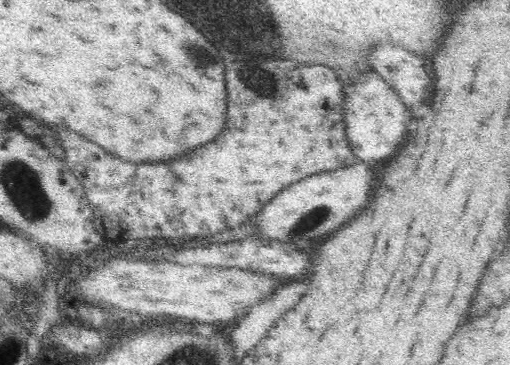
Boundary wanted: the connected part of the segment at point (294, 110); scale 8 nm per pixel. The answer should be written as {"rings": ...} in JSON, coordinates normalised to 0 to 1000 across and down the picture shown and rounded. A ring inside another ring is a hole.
{"rings":[[[522,167],[522,178],[506,178],[506,189],[475,189],[475,178],[443,178],[443,249],[447,249],[447,299],[443,299],[443,310],[447,310],[447,332],[443,332],[443,353],[435,359],[435,370],[427,370],[420,386],[412,386],[412,392],[404,392],[404,397],[396,397],[396,403],[388,403],[388,408],[376,408],[373,419],[361,419],[357,430],[349,430],[349,436],[337,436],[337,441],[325,441],[325,447],[255,447],[255,441],[239,441],[239,436],[231,436],[227,425],[220,425],[220,419],[208,419],[196,397],[188,397],[188,392],[176,392],[173,381],[161,381],[153,364],[145,364],[145,359],[137,359],[137,353],[129,353],[129,348],[114,348],[110,353],[110,364],[114,364],[114,375],[122,381],[122,403],[125,403],[125,441],[129,441],[129,452],[133,452],[133,463],[137,474],[153,490],[153,496],[165,510],[169,540],[173,542],[176,567],[182,573],[182,600],[188,605],[202,605],[206,616],[231,616],[227,622],[229,644],[235,644],[235,655],[243,660],[243,685],[251,685],[253,679],[267,671],[280,674],[308,674],[308,677],[335,677],[339,671],[351,666],[367,666],[373,660],[396,663],[410,660],[414,655],[439,652],[449,644],[457,644],[465,625],[475,614],[482,611],[482,600],[490,600],[494,589],[502,589],[502,578],[514,567],[514,562],[522,562],[545,523],[553,523],[561,507],[569,507],[569,501],[576,501],[576,496],[588,496],[588,490],[596,490],[596,485],[604,485],[608,474],[635,474],[635,468],[651,468],[651,463],[667,463],[667,458],[678,458],[690,436],[694,436],[694,419],[690,419],[690,403],[686,403],[686,392],[682,392],[682,381],[678,381],[678,348],[675,348],[675,337],[671,337],[671,310],[675,310],[675,293],[671,293],[671,277],[675,277],[675,238],[671,238],[671,227],[663,222],[663,216],[655,216],[651,205],[639,205],[639,189],[635,184],[627,184],[627,178],[576,178],[576,167]],[[565,348],[576,348],[580,353],[580,397],[565,397],[565,386],[573,381],[573,370],[565,370],[565,364],[573,364],[573,353],[565,353]]]}

